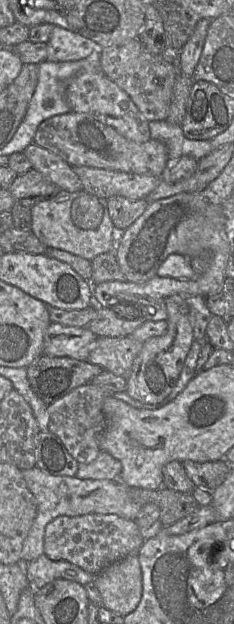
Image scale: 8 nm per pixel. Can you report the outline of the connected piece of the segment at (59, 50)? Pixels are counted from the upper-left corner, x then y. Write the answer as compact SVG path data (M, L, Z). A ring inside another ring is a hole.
M54 26L47 42L47 59L51 62L70 62L87 58L99 49L98 44L77 33Z

